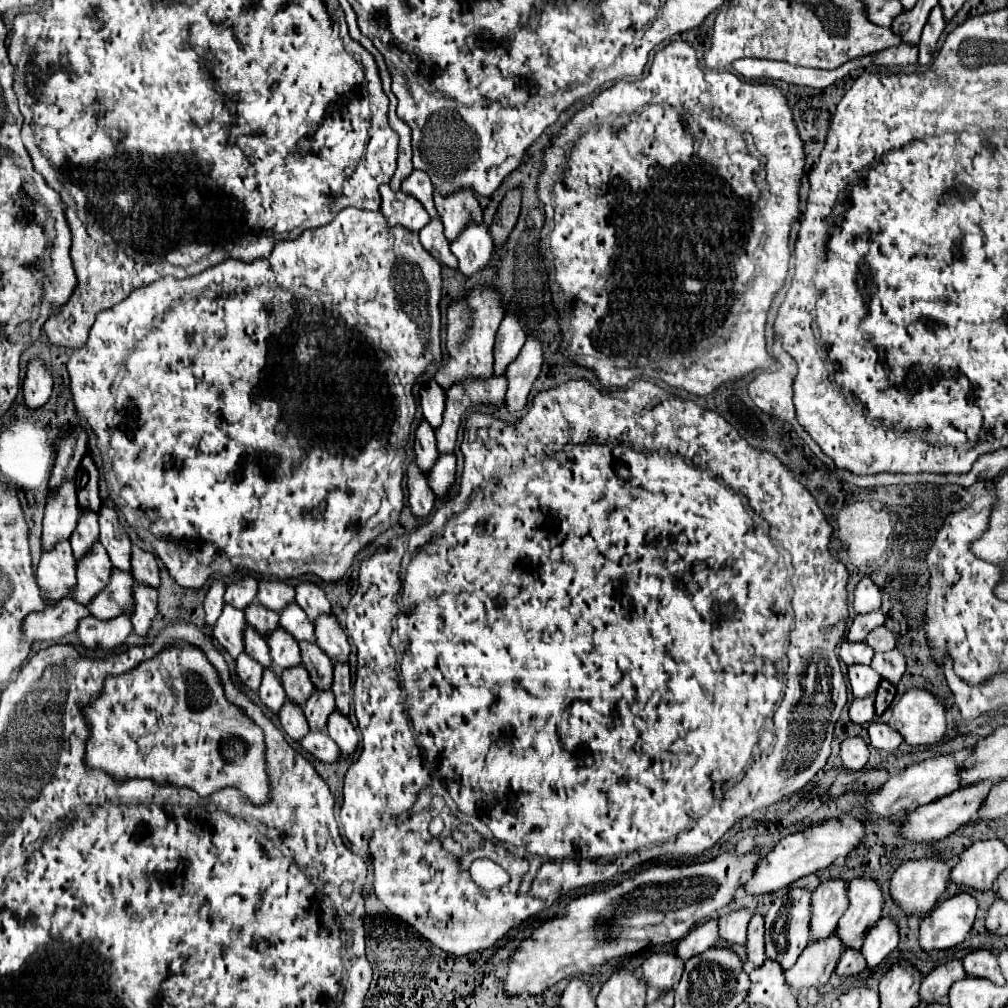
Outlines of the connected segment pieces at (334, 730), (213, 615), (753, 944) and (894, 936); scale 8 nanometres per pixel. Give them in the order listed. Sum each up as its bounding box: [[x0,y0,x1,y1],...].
[[326,710,358,756],[204,580,224,626],[748,914,766,966],[862,916,898,968]]

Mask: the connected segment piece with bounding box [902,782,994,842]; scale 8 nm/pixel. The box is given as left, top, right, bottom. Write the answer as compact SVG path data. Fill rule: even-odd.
M978 782L974 786L962 786L948 796L942 796L930 804L916 808L914 812L910 812L904 818L902 836L906 836L912 842L934 842L934 840L946 838L948 834L956 832L960 826L964 826L972 820L972 816L978 812L978 808L982 808L982 802L986 800L986 794L992 790L992 786L994 786L994 782Z

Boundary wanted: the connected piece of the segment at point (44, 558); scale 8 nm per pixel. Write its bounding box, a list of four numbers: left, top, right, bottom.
[36,540,76,602]

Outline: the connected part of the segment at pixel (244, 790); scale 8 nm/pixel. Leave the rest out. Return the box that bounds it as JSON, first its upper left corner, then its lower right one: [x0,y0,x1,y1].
[82,640,270,806]

